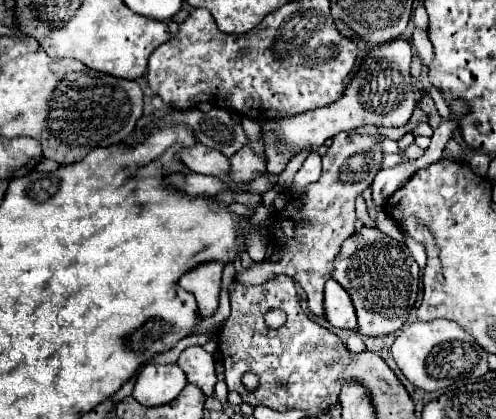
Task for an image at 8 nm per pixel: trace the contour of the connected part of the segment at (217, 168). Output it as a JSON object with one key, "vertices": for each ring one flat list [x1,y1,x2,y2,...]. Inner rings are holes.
{"vertices":[[196,143,192,147,184,147,178,151,178,159,182,161,184,167,188,167,194,173,202,175,214,175,228,179,228,159,220,155,220,151,212,151,204,143]]}

